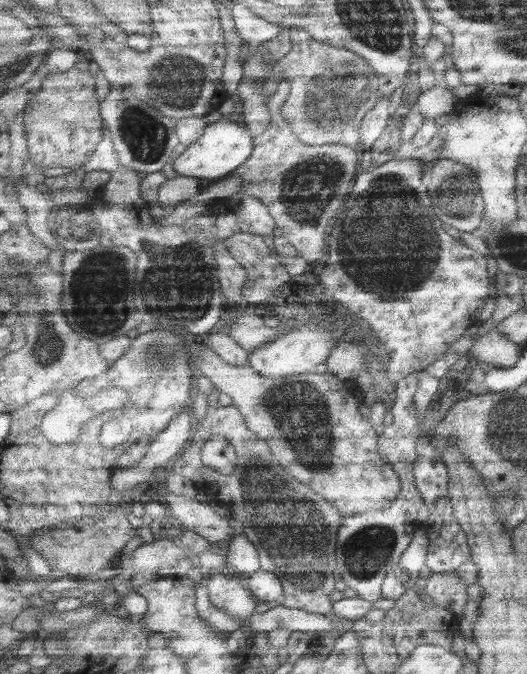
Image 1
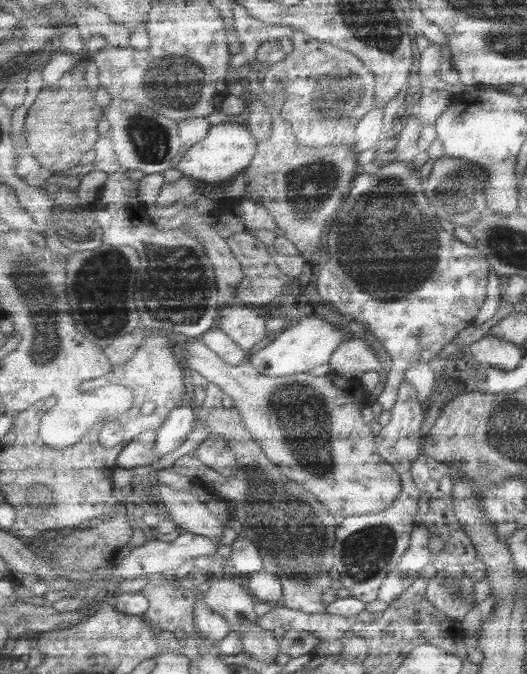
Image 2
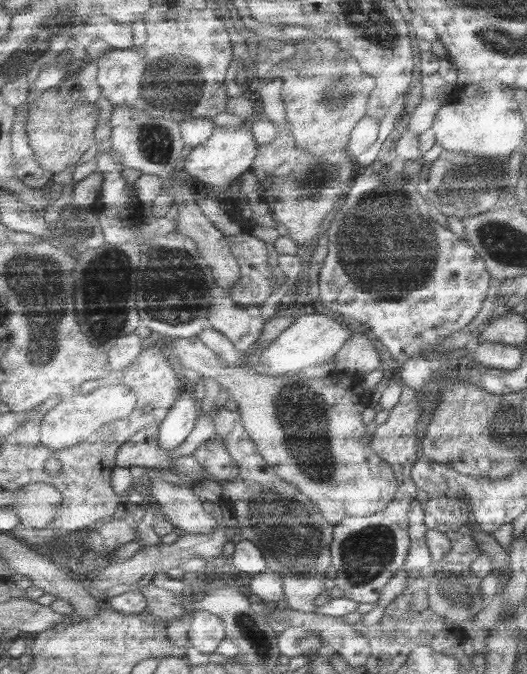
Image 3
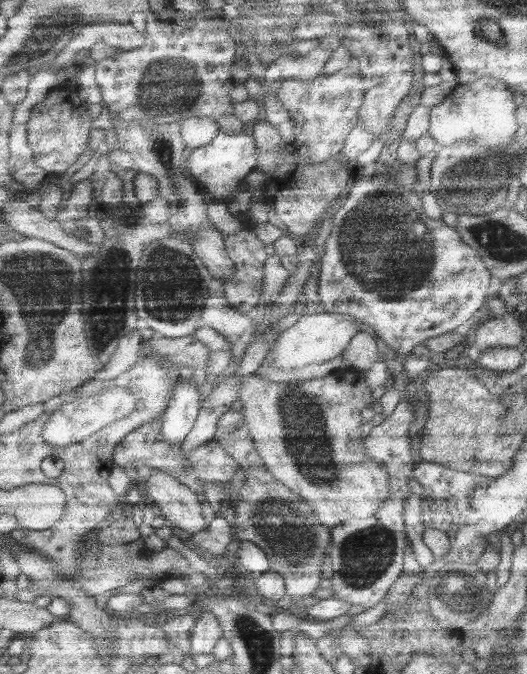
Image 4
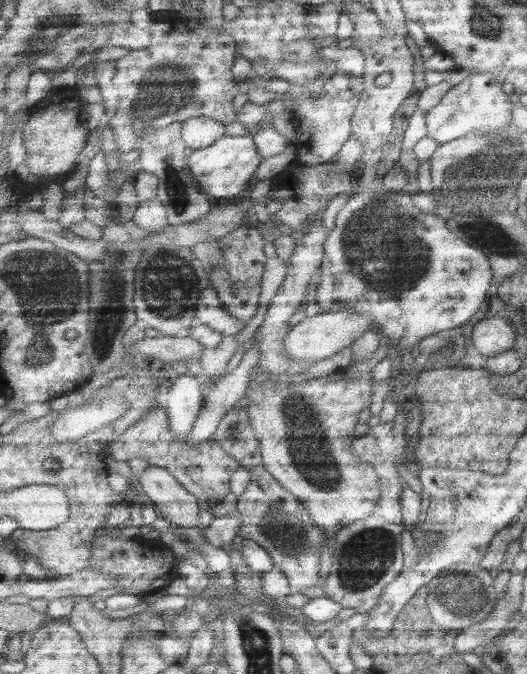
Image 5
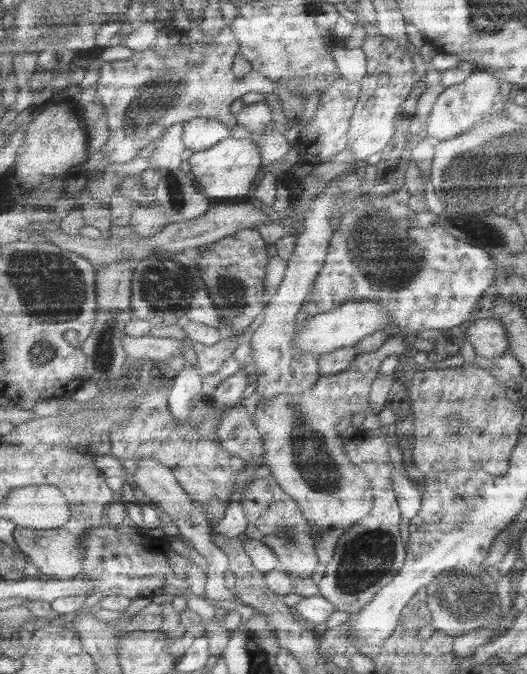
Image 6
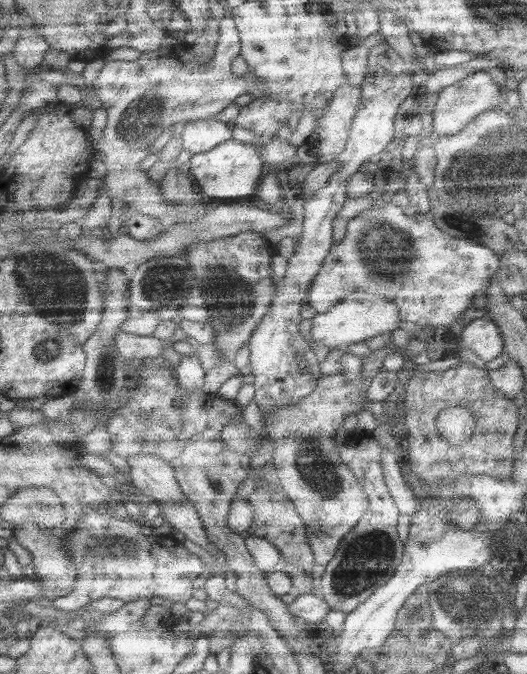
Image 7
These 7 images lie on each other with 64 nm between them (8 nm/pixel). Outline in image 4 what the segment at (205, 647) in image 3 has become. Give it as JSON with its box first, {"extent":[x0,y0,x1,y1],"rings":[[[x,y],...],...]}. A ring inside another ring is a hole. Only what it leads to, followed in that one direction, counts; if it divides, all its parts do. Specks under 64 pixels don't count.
{"extent":[189,612,225,656],"rings":[[[203,612],[201,616],[197,614],[195,628],[191,630],[191,634],[193,634],[193,648],[189,654],[197,654],[197,656],[213,654],[217,642],[225,638],[223,628],[221,628],[221,618],[209,612]]]}

